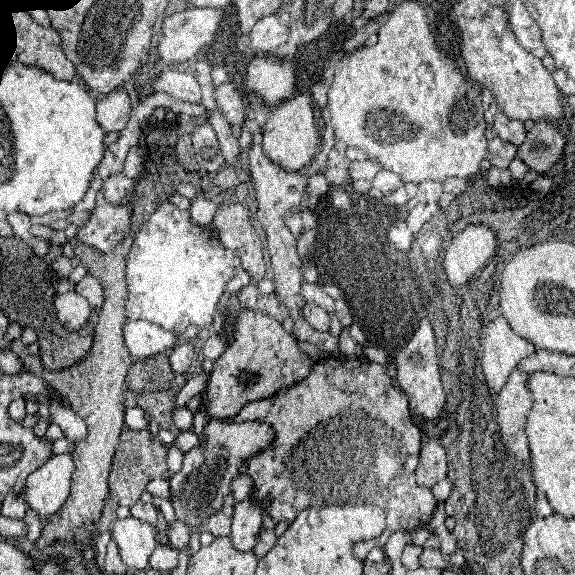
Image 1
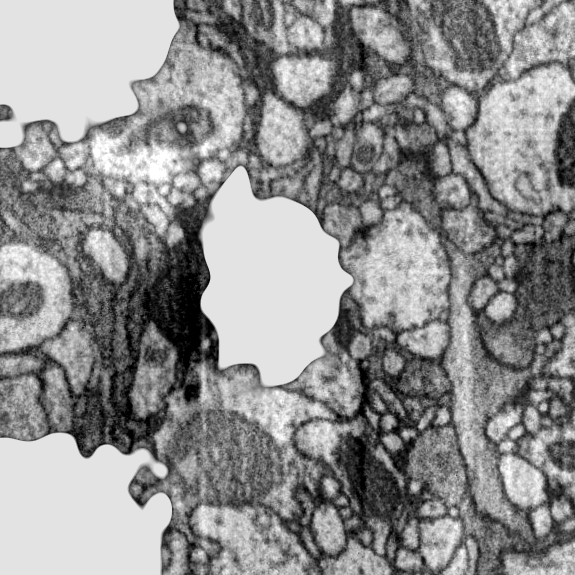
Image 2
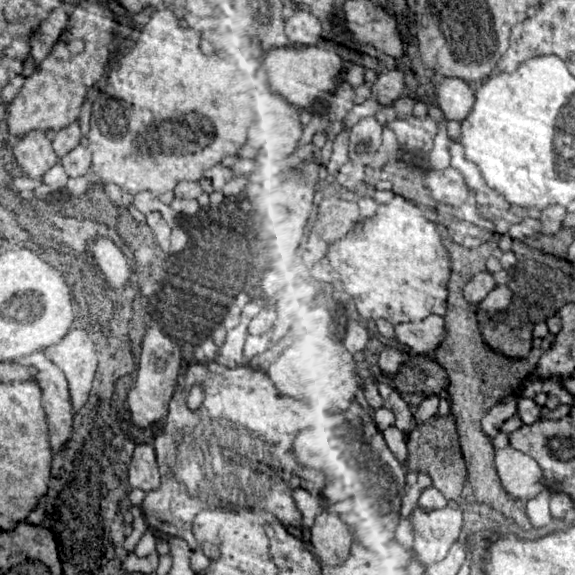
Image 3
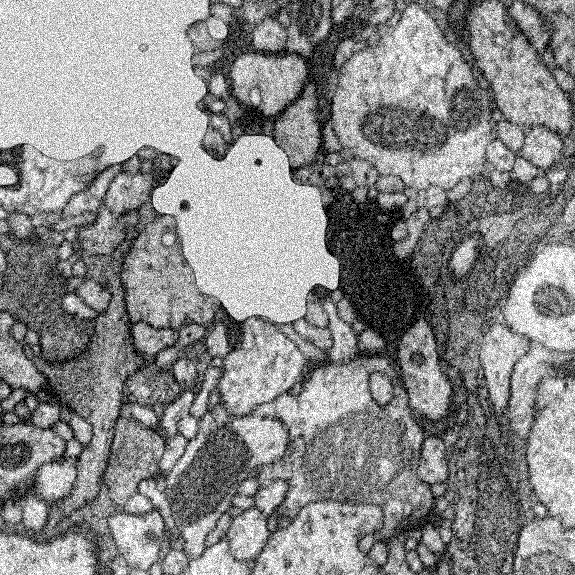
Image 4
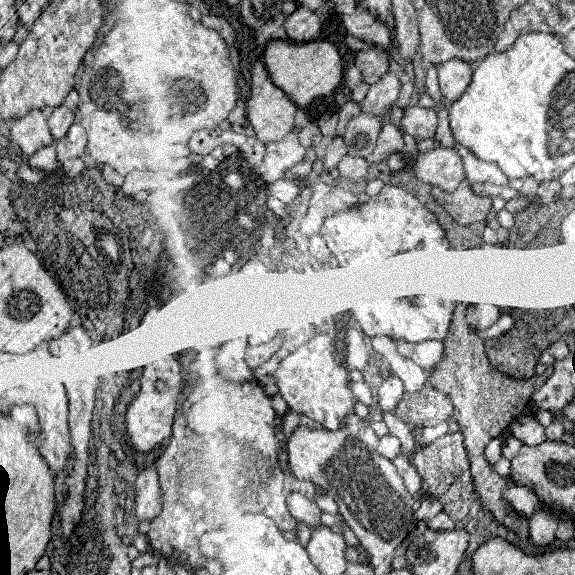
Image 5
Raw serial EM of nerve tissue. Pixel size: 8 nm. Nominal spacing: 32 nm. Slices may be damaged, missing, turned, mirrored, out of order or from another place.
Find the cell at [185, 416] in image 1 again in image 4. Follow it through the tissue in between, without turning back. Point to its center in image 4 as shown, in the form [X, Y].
[187, 427]

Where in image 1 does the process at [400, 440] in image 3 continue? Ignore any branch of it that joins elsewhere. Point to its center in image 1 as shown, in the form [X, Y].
[187, 440]

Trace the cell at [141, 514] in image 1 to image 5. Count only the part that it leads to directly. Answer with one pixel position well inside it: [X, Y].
[441, 522]

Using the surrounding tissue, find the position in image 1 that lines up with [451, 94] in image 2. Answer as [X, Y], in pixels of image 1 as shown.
[123, 94]

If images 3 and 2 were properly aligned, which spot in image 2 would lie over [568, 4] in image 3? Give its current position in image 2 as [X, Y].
[570, 11]

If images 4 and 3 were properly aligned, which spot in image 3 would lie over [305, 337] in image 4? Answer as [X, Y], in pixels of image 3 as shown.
[272, 343]

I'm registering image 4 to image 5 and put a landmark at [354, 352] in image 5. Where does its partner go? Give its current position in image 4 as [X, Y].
[222, 338]

